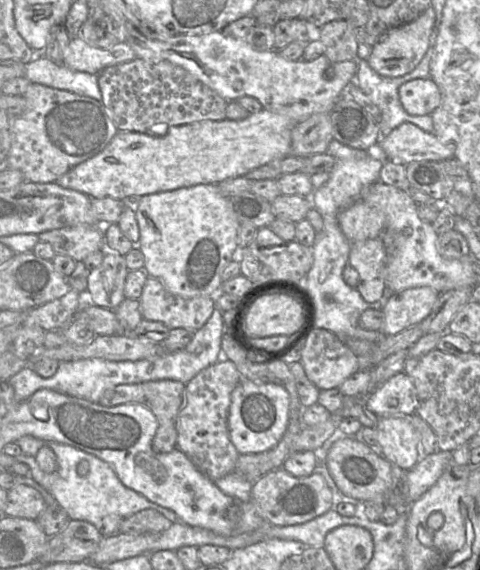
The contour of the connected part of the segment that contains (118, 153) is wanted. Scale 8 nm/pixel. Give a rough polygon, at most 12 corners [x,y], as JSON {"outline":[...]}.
{"outline":[[263,108],[118,131],[56,183],[117,200],[218,184],[288,156]]}

